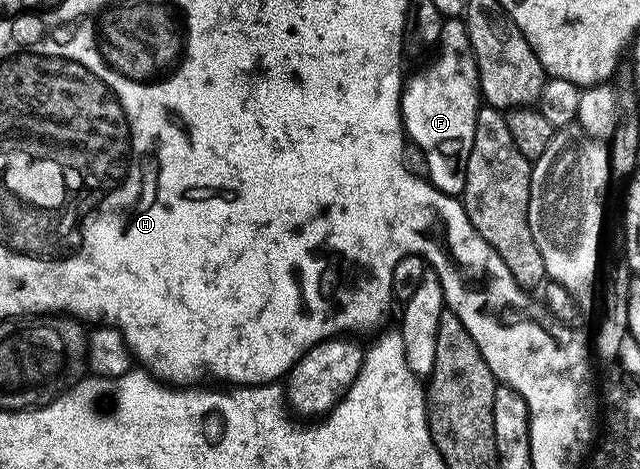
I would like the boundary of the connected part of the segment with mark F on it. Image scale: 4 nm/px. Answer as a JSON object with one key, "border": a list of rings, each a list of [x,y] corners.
{"border":[[[446,19],[443,23],[443,31],[439,35],[435,46],[435,54],[437,58],[434,59],[433,65],[426,67],[422,73],[417,73],[413,78],[404,82],[401,91],[401,121],[405,124],[406,138],[412,144],[418,145],[423,151],[423,155],[427,159],[427,171],[429,172],[428,180],[432,181],[434,187],[439,191],[450,195],[461,195],[465,192],[465,180],[467,179],[467,155],[471,155],[471,143],[475,139],[475,115],[482,107],[483,98],[481,95],[481,84],[479,83],[479,71],[477,70],[477,60],[475,59],[475,51],[471,47],[471,39],[467,35],[467,27],[464,20],[461,19]]]}

